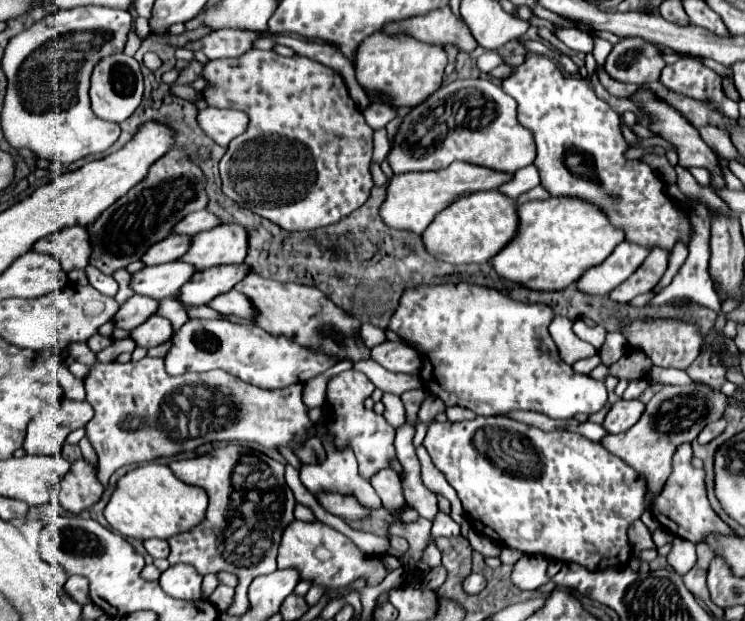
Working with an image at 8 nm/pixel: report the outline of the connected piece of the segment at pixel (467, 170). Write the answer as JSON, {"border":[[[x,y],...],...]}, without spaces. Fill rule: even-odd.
{"border":[[[456,161],[446,169],[438,171],[422,171],[422,173],[402,173],[394,175],[388,187],[388,197],[380,209],[382,219],[392,229],[410,229],[414,233],[424,233],[426,227],[434,221],[434,217],[452,205],[456,199],[484,191],[484,189],[498,189],[500,185],[508,183],[514,173],[498,173],[488,167],[478,167],[472,163]]]}

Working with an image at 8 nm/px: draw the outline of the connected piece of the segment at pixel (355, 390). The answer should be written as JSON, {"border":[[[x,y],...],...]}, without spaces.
{"border":[[[352,369],[352,371],[332,377],[328,381],[328,395],[326,395],[326,401],[332,407],[330,421],[326,419],[326,429],[332,435],[332,443],[338,451],[352,449],[352,453],[356,455],[356,461],[358,461],[358,473],[366,481],[370,481],[378,471],[390,469],[392,467],[390,463],[396,459],[394,427],[388,425],[388,421],[382,415],[368,411],[364,407],[364,399],[370,397],[374,389],[376,389],[374,383],[364,373]]]}

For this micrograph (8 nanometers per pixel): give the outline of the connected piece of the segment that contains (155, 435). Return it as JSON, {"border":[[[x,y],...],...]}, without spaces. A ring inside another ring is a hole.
{"border":[[[72,343],[68,351],[76,361],[90,367],[84,381],[86,401],[92,405],[94,417],[86,425],[86,435],[98,455],[98,479],[102,485],[122,465],[174,457],[210,441],[254,441],[276,449],[290,445],[312,427],[308,409],[302,403],[302,385],[268,391],[246,385],[220,369],[172,377],[164,371],[162,359],[144,357],[128,363],[100,363],[88,345]],[[186,385],[206,385],[210,389],[182,389]],[[180,393],[190,397],[190,409],[180,409]]]}

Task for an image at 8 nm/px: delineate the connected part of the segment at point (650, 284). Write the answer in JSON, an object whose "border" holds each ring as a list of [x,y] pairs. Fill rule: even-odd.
{"border":[[[654,247],[650,251],[650,255],[644,259],[644,263],[622,283],[618,285],[610,297],[614,301],[632,301],[636,295],[642,295],[646,291],[652,291],[658,281],[662,279],[664,271],[668,269],[668,259],[670,259],[670,251]]]}

